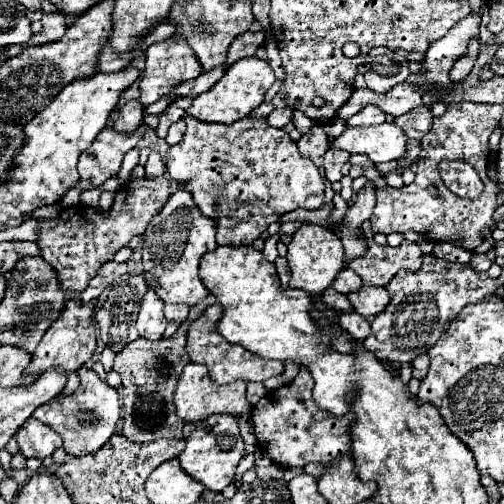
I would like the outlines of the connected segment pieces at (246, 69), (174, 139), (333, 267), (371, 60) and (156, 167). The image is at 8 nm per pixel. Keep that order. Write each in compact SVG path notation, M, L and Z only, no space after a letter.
M245 57L239 59L237 63L233 63L225 75L205 93L197 95L191 103L191 107L187 109L187 115L193 115L201 121L213 121L213 123L223 123L223 125L231 125L243 117L249 115L249 111L253 111L255 107L259 107L265 99L267 89L275 83L275 73L269 65L269 61L259 59L259 57Z
M177 121L177 123L173 123L169 127L167 136L165 138L165 141L167 142L167 145L175 145L181 141L183 138L183 133L185 133L185 123L183 121Z
M301 225L293 237L291 243L287 245L287 261L291 269L291 281L289 287L293 289L303 289L309 295L321 295L331 283L335 281L337 273L343 269L343 245L341 239L335 231L321 227L321 225Z
M375 47L367 53L367 57L365 57L365 81L367 81L367 87L371 91L387 93L393 85L403 83L407 77L409 77L409 61L405 57L397 55L395 51L391 51L387 47Z
M151 151L147 163L145 163L145 177L161 177L165 173L165 165L159 153Z

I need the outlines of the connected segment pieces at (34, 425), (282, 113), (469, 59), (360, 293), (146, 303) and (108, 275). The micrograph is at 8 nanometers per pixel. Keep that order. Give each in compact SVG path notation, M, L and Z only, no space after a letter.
M39 421L25 423L17 433L17 441L25 457L37 457L37 459L51 457L61 447L61 437L51 427Z
M285 107L285 109L275 109L275 111L267 117L267 123L269 123L271 127L283 127L283 125L287 125L291 119L293 119L293 109L291 109L291 107Z
M473 39L469 43L468 54L458 59L449 72L449 77L453 82L461 82L470 73L476 63L480 47L479 39Z
M363 285L361 289L347 293L347 297L349 297L353 309L357 313L365 315L367 319L381 313L389 303L389 293L383 287L367 287L367 285Z
M149 289L141 301L141 309L139 309L137 323L135 323L141 337L151 339L151 341L163 337L163 331L167 325L163 307L165 307L165 303L159 299L159 295L155 295L155 291Z
M107 261L99 273L89 281L87 289L81 293L81 301L87 303L91 299L95 299L105 287L109 287L115 279L119 279L123 273L127 271L127 265L125 263L115 263L115 261Z

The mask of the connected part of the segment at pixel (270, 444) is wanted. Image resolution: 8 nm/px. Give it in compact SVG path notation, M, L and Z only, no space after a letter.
M301 367L293 383L267 393L251 411L253 429L261 451L281 467L303 467L307 463L327 465L349 453L351 439L347 435L347 423L341 419L335 423L335 419L331 419L325 411L319 411L311 397L311 389L313 377L305 367Z

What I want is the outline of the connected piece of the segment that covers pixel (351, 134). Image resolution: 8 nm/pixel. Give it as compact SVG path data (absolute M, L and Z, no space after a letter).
M381 123L373 127L347 127L343 135L331 141L331 147L367 155L371 163L385 163L401 159L405 153L407 135L395 123Z

